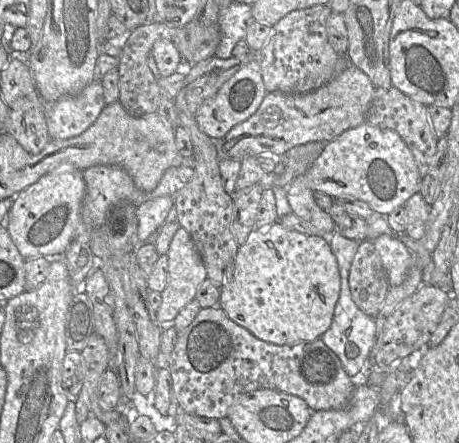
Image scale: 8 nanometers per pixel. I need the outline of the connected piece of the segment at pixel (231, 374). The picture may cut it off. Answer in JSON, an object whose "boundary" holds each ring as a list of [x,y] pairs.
{"boundary":[[[219,303],[201,308],[192,323],[179,332],[174,349],[165,359],[165,365],[171,373],[179,411],[217,420],[228,417],[232,405],[256,389],[269,388],[295,395],[303,399],[311,411],[317,411],[347,407],[356,385],[356,381],[345,372],[338,356],[321,337],[287,345],[269,343],[232,321]]]}

